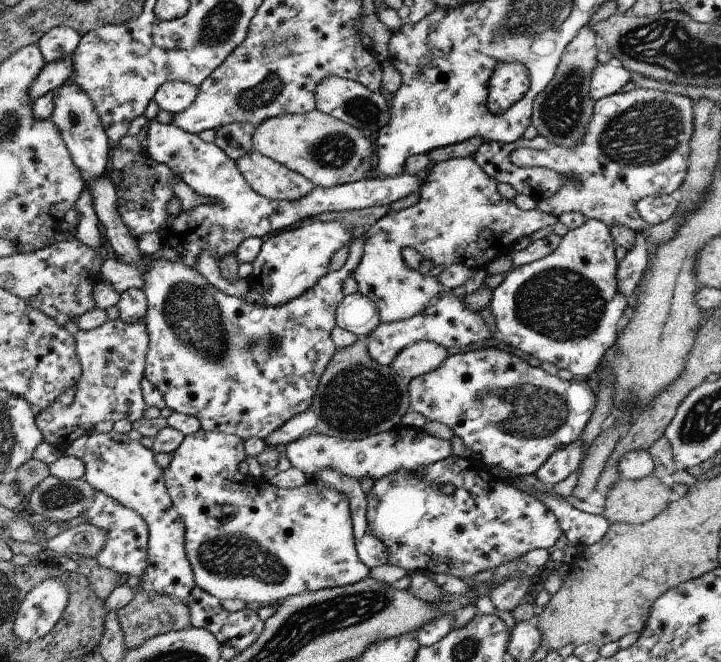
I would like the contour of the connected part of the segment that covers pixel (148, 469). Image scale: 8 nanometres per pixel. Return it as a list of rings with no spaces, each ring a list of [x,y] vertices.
[[[92,428],[87,434],[72,440],[66,454],[79,458],[83,462],[85,467],[84,480],[87,484],[90,484],[97,492],[103,492],[105,496],[115,500],[123,508],[137,512],[145,520],[145,524],[147,524],[147,566],[143,570],[143,581],[153,591],[169,596],[175,602],[186,604],[189,592],[196,585],[194,584],[191,566],[184,552],[184,526],[179,514],[175,512],[169,496],[167,496],[163,482],[164,468],[159,468],[155,464],[155,453],[142,446],[139,441],[130,440],[125,433],[118,433],[113,430],[103,433]]]

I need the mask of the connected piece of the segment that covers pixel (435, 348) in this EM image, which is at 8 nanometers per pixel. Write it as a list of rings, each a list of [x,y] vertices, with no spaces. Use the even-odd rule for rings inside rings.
[[[419,340],[419,342],[413,342],[397,352],[390,367],[397,376],[411,380],[415,376],[435,370],[447,358],[448,354],[445,349],[439,344]]]

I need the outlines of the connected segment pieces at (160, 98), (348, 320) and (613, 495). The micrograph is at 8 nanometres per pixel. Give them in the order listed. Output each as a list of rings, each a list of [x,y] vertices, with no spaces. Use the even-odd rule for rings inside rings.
[[[179,81],[163,82],[153,94],[153,100],[161,110],[171,115],[187,108],[197,94],[197,87]]]
[[[357,293],[341,299],[334,319],[337,327],[352,332],[358,338],[371,334],[380,323],[375,304],[367,296]]]
[[[645,476],[639,480],[619,479],[611,486],[610,492],[607,492],[607,496],[604,497],[601,516],[609,524],[638,525],[651,520],[653,516],[657,516],[674,499],[675,496],[671,487],[663,484],[654,476]]]

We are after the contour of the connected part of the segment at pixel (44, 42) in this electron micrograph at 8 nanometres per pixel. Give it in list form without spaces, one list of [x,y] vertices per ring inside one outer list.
[[[66,26],[53,27],[44,32],[37,43],[44,64],[69,56],[79,42],[80,34]]]

